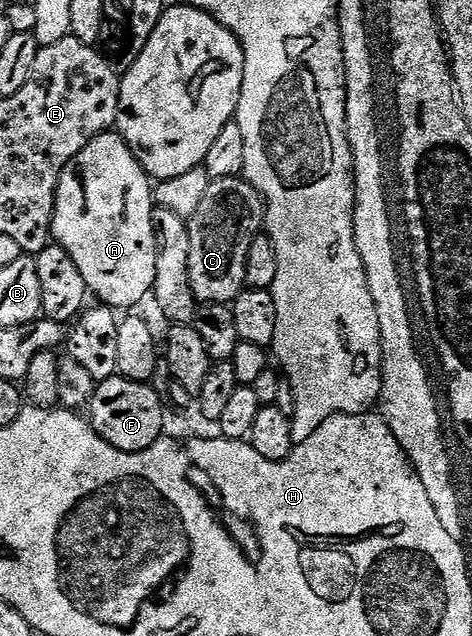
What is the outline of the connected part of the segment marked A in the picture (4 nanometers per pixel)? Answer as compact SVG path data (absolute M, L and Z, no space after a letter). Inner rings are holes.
M119 133L100 134L94 140L90 140L90 144L86 144L86 148L82 152L78 152L78 156L74 156L74 160L70 160L70 164L62 172L60 183L56 189L56 210L52 213L52 237L55 245L60 246L66 252L70 252L71 258L74 259L74 264L78 264L78 272L82 272L82 280L86 280L89 291L95 297L97 294L100 297L97 299L103 305L111 306L120 311L126 309L127 306L138 305L144 297L147 299L151 295L154 276L156 275L157 251L156 223L154 221L154 182L140 166L140 162L134 156L134 152L124 143L124 139L120 137Z

